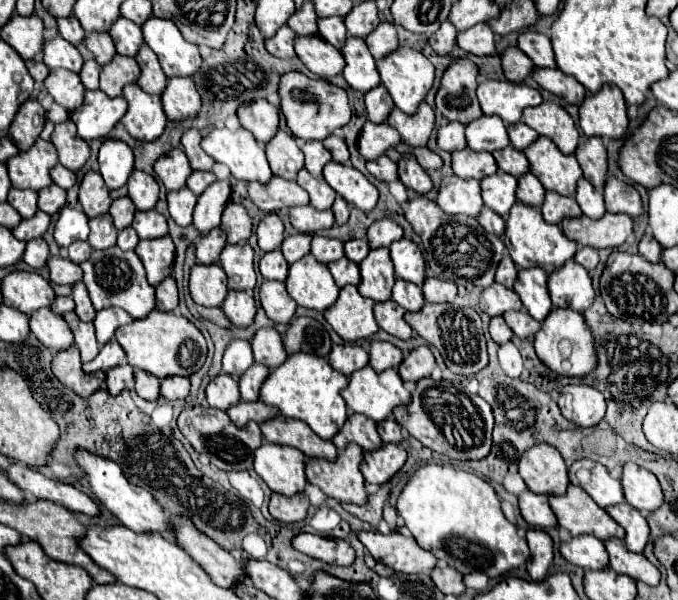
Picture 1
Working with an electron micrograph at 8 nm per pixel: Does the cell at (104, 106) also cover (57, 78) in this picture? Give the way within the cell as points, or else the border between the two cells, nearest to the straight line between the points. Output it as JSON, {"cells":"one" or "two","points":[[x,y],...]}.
{"cells":"two","points":[[70,113],[74,112],[75,110],[78,110],[79,108],[81,108],[81,106],[83,106],[83,102],[85,102],[86,90]]}

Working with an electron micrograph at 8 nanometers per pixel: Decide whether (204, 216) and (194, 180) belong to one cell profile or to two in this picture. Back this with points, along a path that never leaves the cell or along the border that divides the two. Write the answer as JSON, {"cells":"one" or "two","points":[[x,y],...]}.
{"cells":"two","points":[[198,197],[201,196],[201,194],[204,194],[205,190],[207,190],[208,187],[212,187],[212,185],[216,183],[216,181],[218,180]]}

